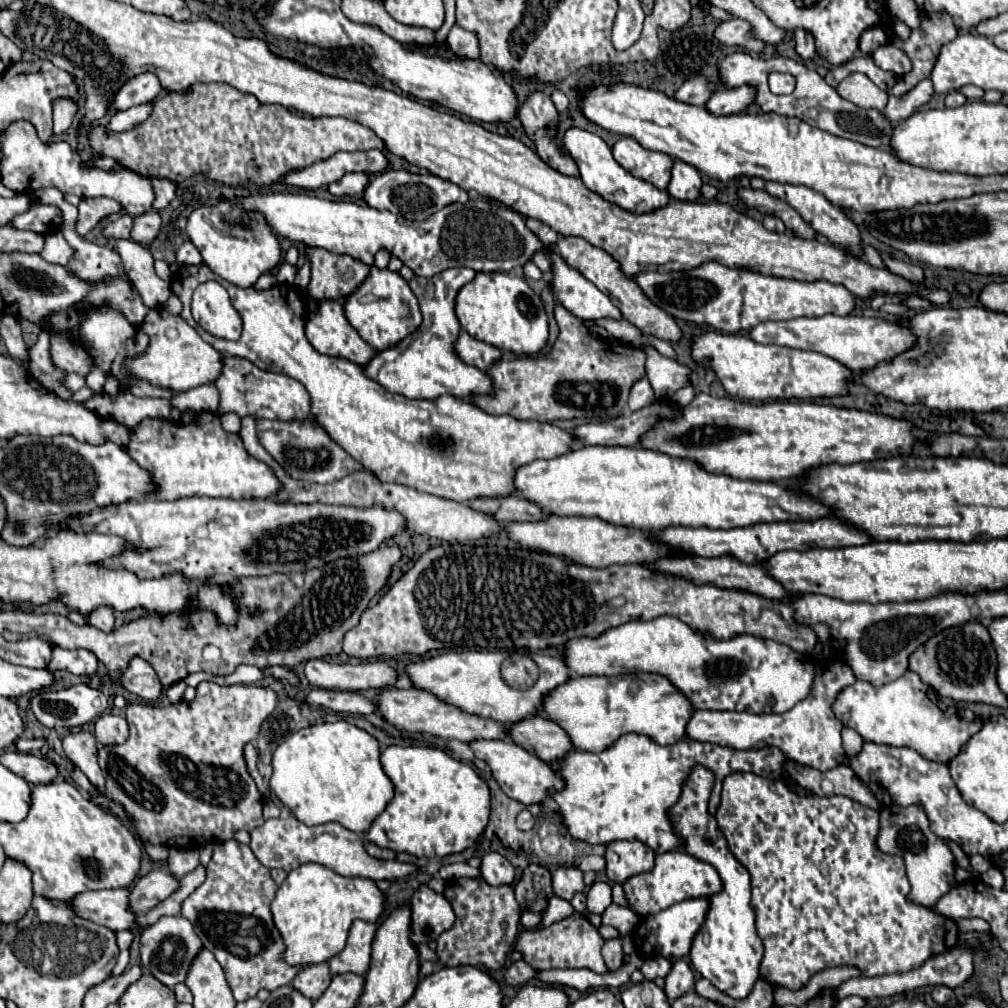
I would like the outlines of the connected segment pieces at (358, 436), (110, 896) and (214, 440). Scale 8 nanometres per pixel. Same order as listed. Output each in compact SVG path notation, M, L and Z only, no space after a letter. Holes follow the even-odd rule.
M182 265L172 275L172 293L182 301L182 313L180 317L200 333L200 337L210 343L214 349L218 349L226 357L244 357L252 361L254 365L272 371L274 369L286 373L288 377L300 381L310 395L312 401L312 415L318 419L318 423L328 431L328 435L344 449L348 451L358 463L364 465L364 469L372 471L380 481L394 481L406 487L412 487L422 493L430 493L436 497L452 499L452 501L470 501L476 497L504 497L514 493L514 471L520 465L532 463L536 459L550 459L558 457L572 449L574 435L554 427L550 423L540 421L520 421L510 415L488 415L486 411L474 407L472 403L464 399L456 399L452 395L442 395L436 399L408 399L398 393L390 393L380 383L368 379L360 365L342 359L342 357L330 357L318 353L310 341L304 335L304 323L306 323L306 295L302 289L296 289L296 285L278 283L272 289L258 291L254 287L242 289L236 287L216 273L210 271L208 265ZM204 281L218 281L230 295L232 307L242 317L242 339L238 341L226 341L218 339L210 333L206 333L194 319L188 307L188 301L192 301L194 289Z
M108 889L108 891L88 891L72 897L66 905L78 915L92 923L104 925L112 931L122 931L134 927L136 915L128 911L128 889Z
M198 413L190 423L176 425L170 419L144 419L136 429L130 429L130 441L126 445L128 455L150 473L154 491L148 497L172 501L180 497L224 497L224 499L270 499L280 489L280 481L268 469L266 463L250 457L242 447L242 439L234 433L228 433L220 425L216 413Z

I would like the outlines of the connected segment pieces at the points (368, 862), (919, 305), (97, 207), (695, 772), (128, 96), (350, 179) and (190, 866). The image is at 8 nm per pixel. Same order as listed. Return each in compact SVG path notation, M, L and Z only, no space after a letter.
M292 815L288 819L268 819L260 827L256 827L250 833L250 849L254 851L254 855L258 857L262 865L266 865L268 869L278 867L278 869L284 869L286 873L304 863L318 863L344 877L368 877L368 879L380 881L380 879L406 877L408 873L418 869L416 865L408 865L400 861L382 861L382 859L370 857L366 849L362 847L360 837L338 823L308 827Z
M910 295L910 297L906 297L904 303L906 303L912 311L922 311L922 309L926 311L926 309L932 307L932 303L930 303L928 299L922 299L922 297L918 297L918 295Z
M108 197L86 198L78 205L78 211L78 233L84 237L100 223L100 219L122 211L122 206Z
M696 765L684 781L684 789L680 793L680 801L668 809L668 817L672 821L672 831L676 837L684 841L684 851L704 863L710 863L722 879L724 889L712 895L704 925L696 931L690 949L690 961L694 969L712 981L714 987L728 993L730 997L742 999L752 991L758 975L758 965L764 953L762 941L756 935L754 909L750 907L750 873L736 861L724 835L718 829L716 817L708 813L708 799L714 785L714 773L702 765Z
M142 73L130 79L112 99L112 109L124 111L134 105L154 101L162 93L162 85L154 73Z
M346 173L342 179L330 183L330 193L336 195L336 197L342 197L342 195L358 195L366 189L370 177L366 173Z
M176 847L170 849L168 867L174 877L182 877L182 875L194 871L196 865L200 865L198 849L176 849Z

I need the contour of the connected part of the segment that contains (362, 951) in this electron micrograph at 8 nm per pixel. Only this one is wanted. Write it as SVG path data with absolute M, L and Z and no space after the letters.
M354 921L346 947L328 961L332 975L340 973L356 973L356 975L366 975L368 965L370 965L370 951L372 951L372 941L374 941L376 925L366 923L366 921Z

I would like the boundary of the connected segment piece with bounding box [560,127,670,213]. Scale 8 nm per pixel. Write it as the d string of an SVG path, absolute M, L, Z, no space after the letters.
M570 127L570 129L566 129L560 145L562 145L562 151L576 161L582 183L590 191L602 195L606 201L612 201L612 203L620 205L622 209L628 209L628 211L634 211L634 213L648 213L648 211L654 211L654 209L664 207L668 203L670 197L668 197L666 191L660 191L654 185L650 185L642 179L636 179L628 171L624 171L614 161L610 147L598 135L588 133L584 129L578 129L578 127Z

